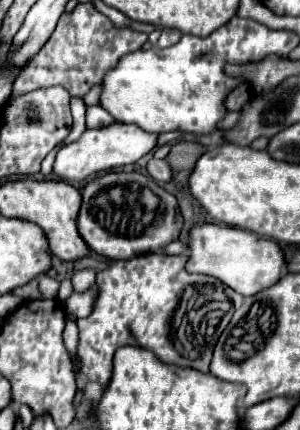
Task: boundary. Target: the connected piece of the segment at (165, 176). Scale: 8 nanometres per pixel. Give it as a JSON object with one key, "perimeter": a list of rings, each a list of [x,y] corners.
{"perimeter":[[[152,158],[148,162],[148,174],[156,180],[156,182],[170,182],[172,180],[172,170],[170,170],[170,164],[166,160],[156,160]]]}

